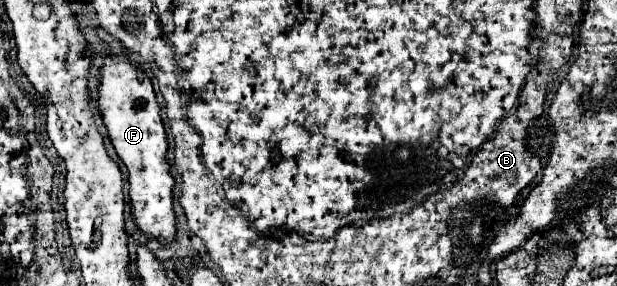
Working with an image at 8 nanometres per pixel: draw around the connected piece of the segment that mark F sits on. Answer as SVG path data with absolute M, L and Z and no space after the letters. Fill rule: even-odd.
M123 57L103 59L103 69L101 69L101 87L99 87L99 107L103 111L103 121L109 129L111 143L119 155L119 159L125 163L129 171L129 197L131 197L131 219L137 223L137 229L143 231L147 237L155 237L163 247L175 241L175 211L173 211L173 187L175 179L169 169L167 161L167 135L163 129L163 121L159 115L159 105L153 93L151 79L141 77L135 65L129 65Z

